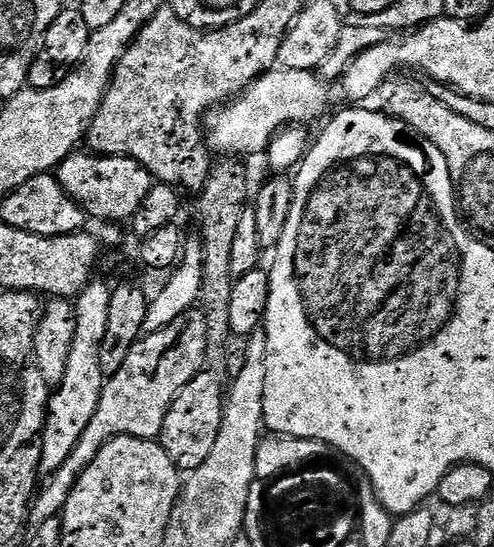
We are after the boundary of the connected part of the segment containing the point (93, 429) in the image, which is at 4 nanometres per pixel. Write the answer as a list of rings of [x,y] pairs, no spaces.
[[[202,309],[186,311],[163,331],[139,339],[132,353],[128,353],[128,361],[124,361],[119,371],[107,378],[96,417],[92,417],[88,423],[88,429],[77,442],[72,457],[68,457],[57,475],[49,480],[50,485],[46,488],[43,486],[37,492],[28,512],[29,522],[37,525],[61,516],[62,507],[68,501],[78,474],[93,461],[96,453],[100,453],[103,443],[115,435],[158,439],[162,434],[164,417],[172,401],[176,401],[180,389],[184,389],[184,385],[188,385],[188,381],[192,381],[192,377],[199,375],[207,366],[207,349],[208,321],[206,311]]]

